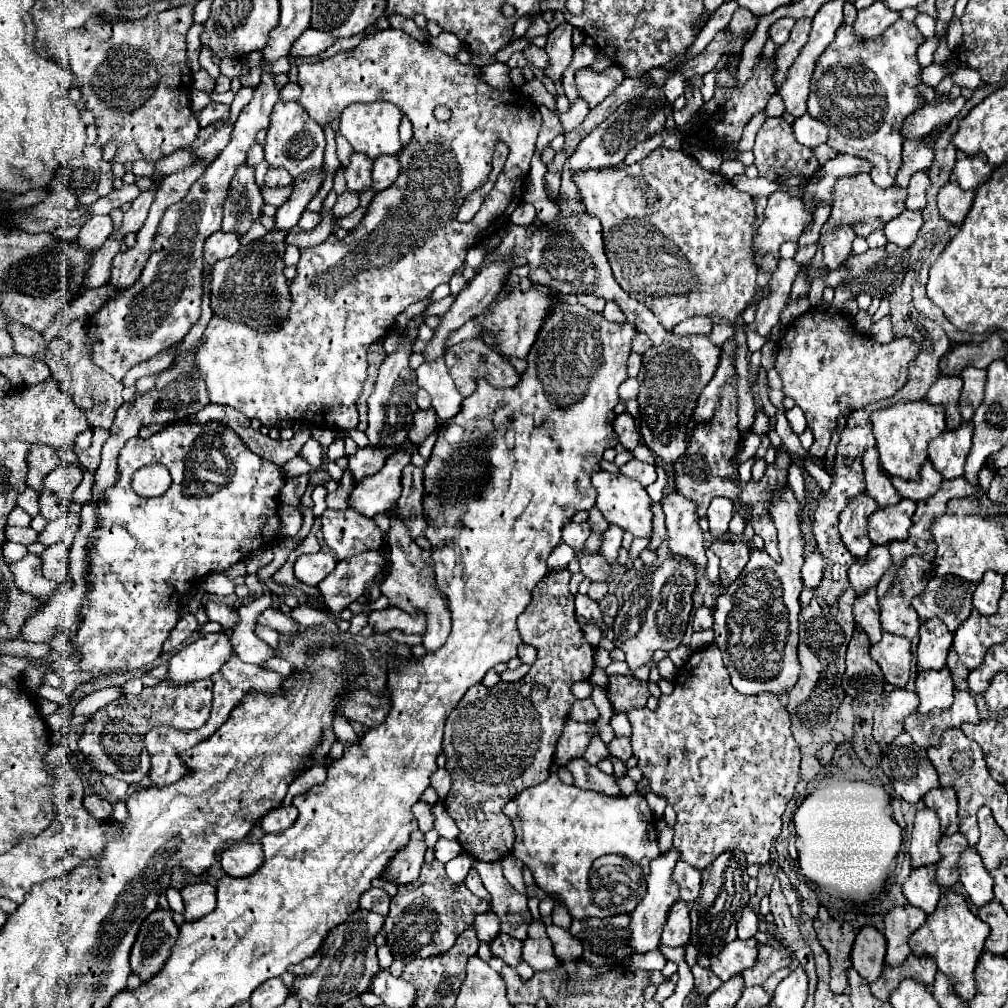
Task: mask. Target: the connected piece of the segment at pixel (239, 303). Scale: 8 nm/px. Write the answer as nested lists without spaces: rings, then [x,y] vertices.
[[[270,230],[264,238],[242,246],[234,256],[214,264],[212,272],[212,310],[214,314],[230,314],[230,318],[246,318],[254,328],[274,328],[290,306],[288,284],[282,276],[284,238],[288,232]]]

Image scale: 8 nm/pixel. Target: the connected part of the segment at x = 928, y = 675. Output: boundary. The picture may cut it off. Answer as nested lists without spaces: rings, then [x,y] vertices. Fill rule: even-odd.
[[[948,668],[944,670],[926,670],[926,672],[918,672],[916,678],[916,694],[920,698],[920,706],[918,712],[926,714],[932,708],[938,710],[948,710],[950,702],[952,702],[952,674]]]

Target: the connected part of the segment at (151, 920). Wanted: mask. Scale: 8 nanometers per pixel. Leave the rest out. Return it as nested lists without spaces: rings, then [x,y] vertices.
[[[158,906],[140,926],[130,952],[130,968],[142,982],[148,982],[164,968],[170,958],[170,950],[180,936],[172,914],[174,912],[170,908],[164,910]]]

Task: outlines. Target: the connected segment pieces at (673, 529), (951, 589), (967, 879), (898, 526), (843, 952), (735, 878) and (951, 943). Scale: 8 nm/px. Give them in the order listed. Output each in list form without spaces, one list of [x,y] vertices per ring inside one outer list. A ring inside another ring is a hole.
[[[672,494],[662,500],[668,528],[668,546],[676,556],[688,558],[696,568],[706,568],[704,534],[698,526],[696,502],[682,494]]]
[[[952,574],[932,578],[926,590],[918,598],[914,598],[912,606],[918,612],[920,620],[938,618],[950,632],[954,632],[972,612],[974,588],[976,584],[954,578]]]
[[[968,848],[962,852],[958,868],[960,882],[964,884],[964,890],[968,892],[974,906],[986,906],[992,900],[992,876],[984,870],[976,848]]]
[[[900,500],[896,506],[880,508],[868,518],[868,534],[874,546],[890,544],[892,540],[906,540],[912,526],[912,514],[916,504],[910,500]]]
[[[814,920],[814,930],[818,936],[818,942],[824,946],[824,950],[830,956],[832,972],[830,972],[830,988],[836,994],[844,994],[848,990],[848,976],[846,970],[852,966],[850,962],[850,950],[854,944],[854,928],[850,924],[842,924],[838,920],[820,922]]]
[[[728,848],[724,850],[704,872],[702,872],[702,890],[692,904],[690,918],[692,918],[692,936],[690,944],[698,950],[698,954],[712,958],[722,950],[722,946],[736,938],[736,924],[742,914],[742,910],[748,906],[750,894],[748,894],[748,872],[746,872],[746,854],[740,848]],[[708,878],[708,884],[704,886],[704,880]]]
[[[946,892],[940,896],[936,912],[930,914],[926,924],[910,936],[908,944],[910,944],[912,954],[934,958],[934,962],[938,964],[938,970],[944,972],[954,984],[956,994],[962,1000],[970,1002],[976,996],[974,968],[976,968],[980,954],[984,952],[984,942],[988,934],[990,934],[990,928],[976,914],[970,912],[964,896],[956,892]]]

